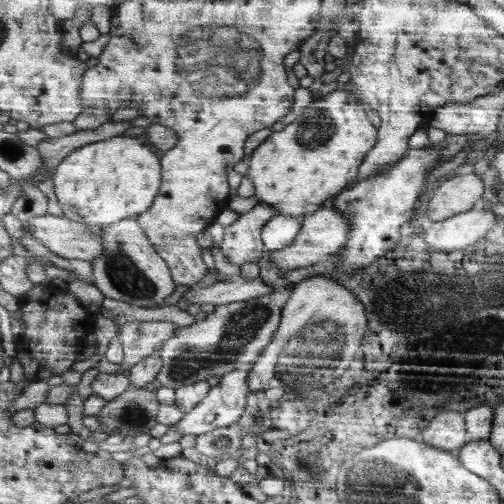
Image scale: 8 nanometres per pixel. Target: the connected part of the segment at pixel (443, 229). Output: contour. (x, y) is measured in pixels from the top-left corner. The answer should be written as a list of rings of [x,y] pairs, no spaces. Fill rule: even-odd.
[[[470,210],[450,219],[436,221],[425,230],[424,242],[436,250],[452,252],[456,248],[472,246],[494,226],[490,210]]]

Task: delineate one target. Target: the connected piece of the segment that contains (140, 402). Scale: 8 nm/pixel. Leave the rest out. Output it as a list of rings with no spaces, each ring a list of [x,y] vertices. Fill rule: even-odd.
[[[132,385],[100,412],[101,431],[112,436],[120,434],[124,442],[128,442],[128,436],[150,434],[157,425],[160,404],[156,390]]]

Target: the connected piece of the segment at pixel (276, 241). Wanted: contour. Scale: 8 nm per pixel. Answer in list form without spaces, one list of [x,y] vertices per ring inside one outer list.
[[[274,216],[261,232],[265,251],[280,250],[296,241],[301,231],[301,219]]]

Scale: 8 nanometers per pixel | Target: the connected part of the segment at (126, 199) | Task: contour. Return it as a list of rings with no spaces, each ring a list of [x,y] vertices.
[[[116,136],[116,138],[94,142],[78,148],[76,152],[64,159],[53,178],[61,213],[65,217],[86,224],[95,230],[145,215],[153,208],[157,197],[161,194],[162,160],[164,158],[157,156],[156,153],[152,152],[150,146],[146,146],[142,137]]]

